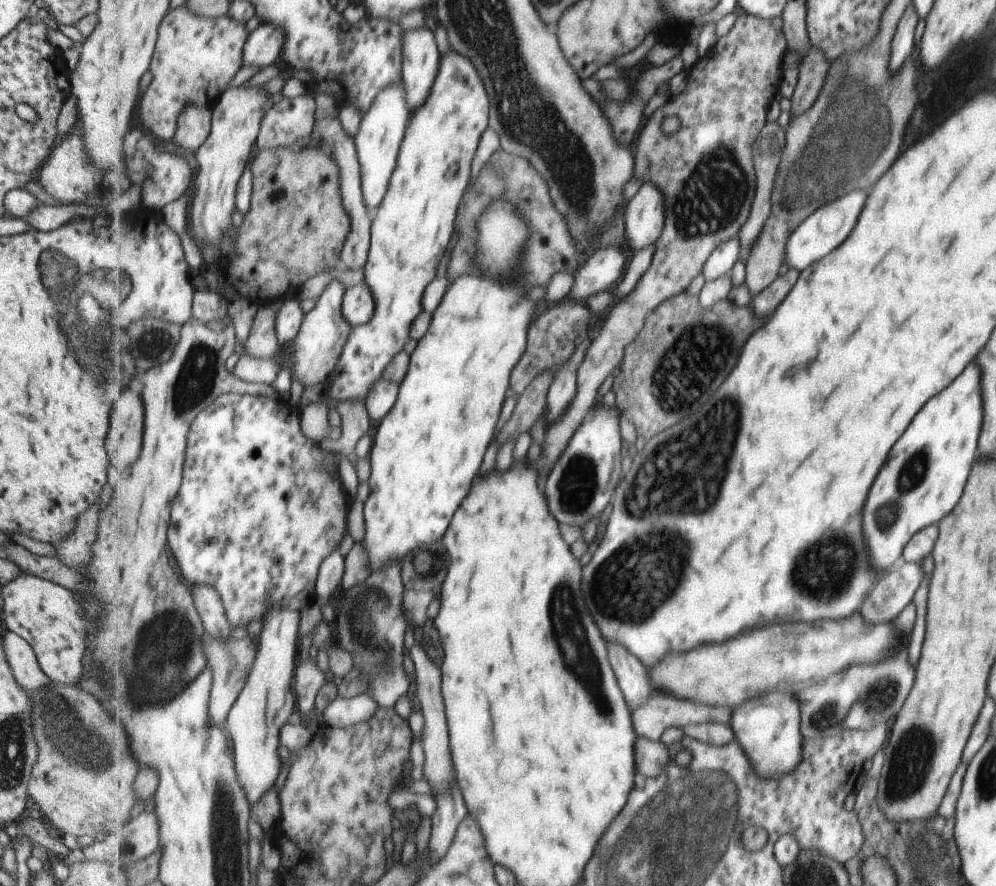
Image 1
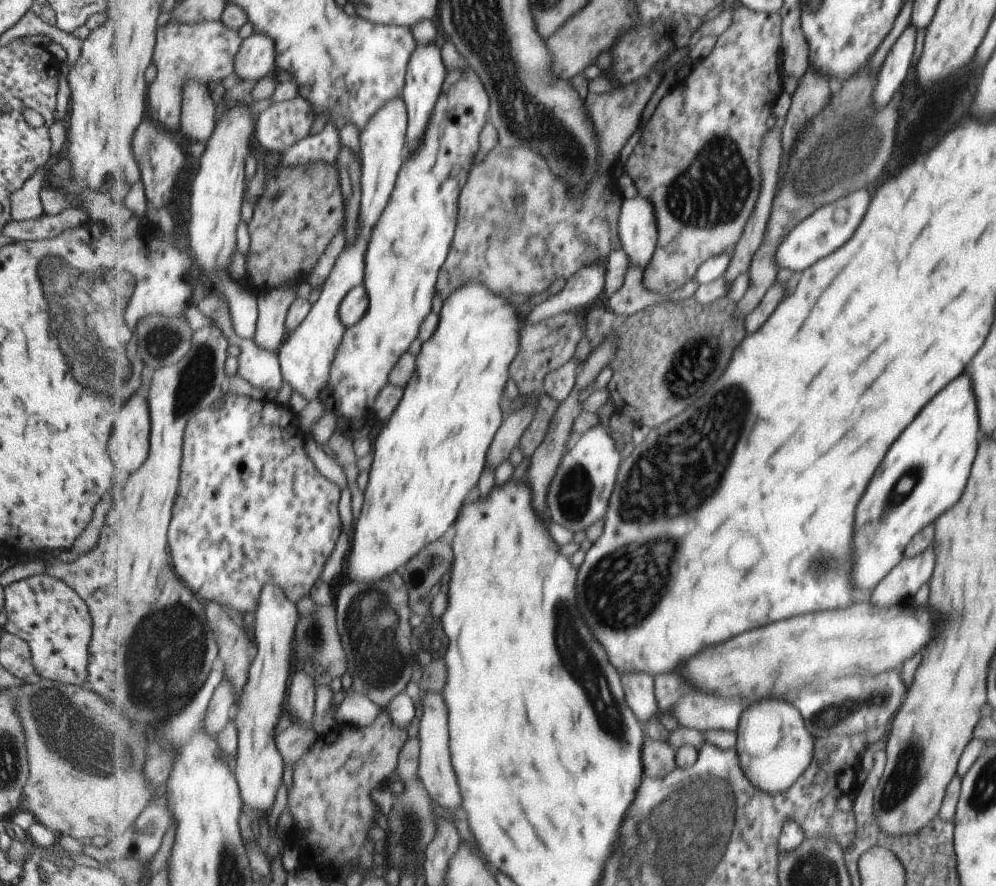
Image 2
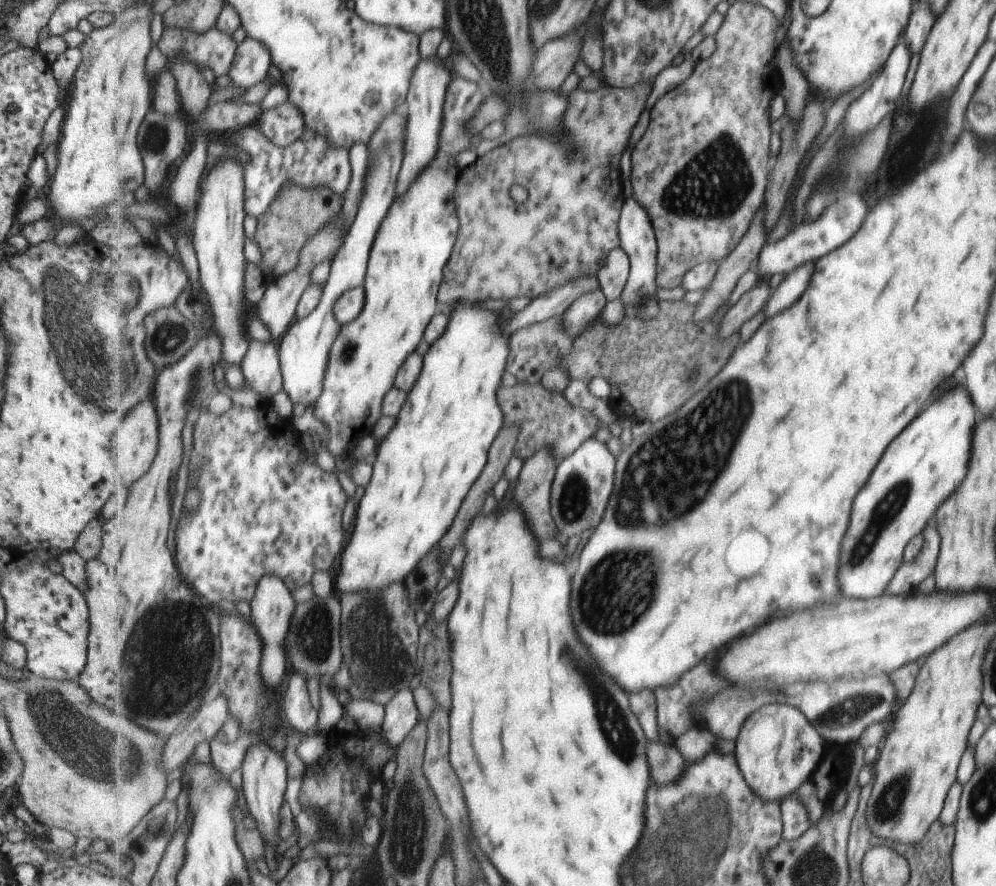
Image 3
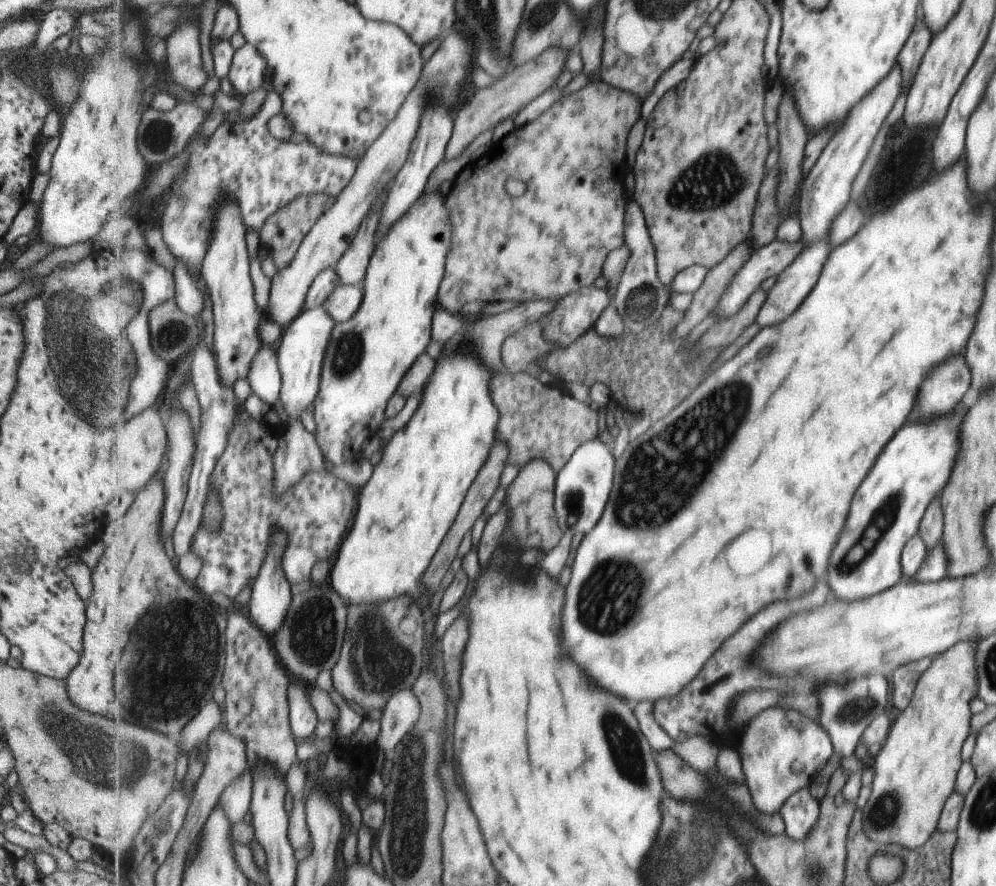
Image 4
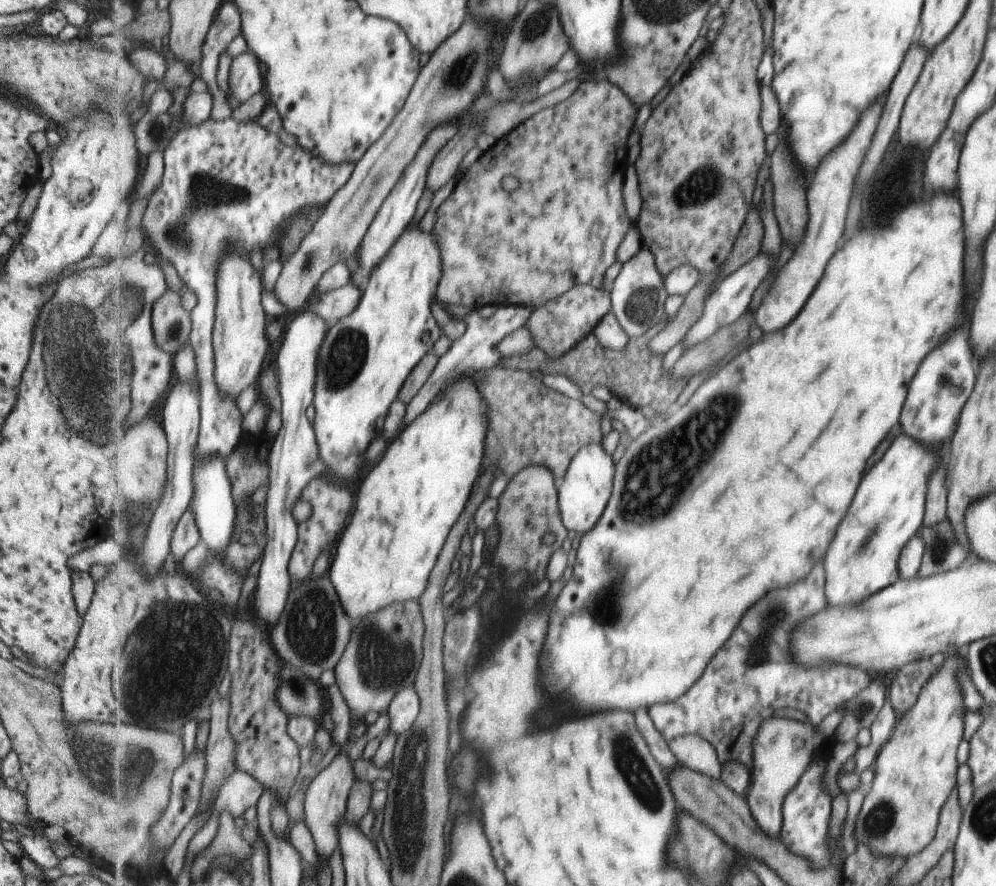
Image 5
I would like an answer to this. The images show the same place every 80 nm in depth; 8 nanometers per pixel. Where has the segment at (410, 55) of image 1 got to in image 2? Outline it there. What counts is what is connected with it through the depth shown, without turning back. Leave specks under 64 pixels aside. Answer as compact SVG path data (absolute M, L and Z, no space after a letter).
M436 43L418 44L408 64L408 80L402 97L408 108L408 146L407 150L416 149L427 136L435 114L436 104L443 94L444 82L447 80L447 67L442 57L442 48Z

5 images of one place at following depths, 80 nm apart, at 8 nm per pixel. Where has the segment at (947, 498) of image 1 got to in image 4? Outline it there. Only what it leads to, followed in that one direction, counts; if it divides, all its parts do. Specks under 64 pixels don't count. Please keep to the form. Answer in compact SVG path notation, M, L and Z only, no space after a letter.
M957 406L945 418L937 418L937 422L913 422L911 426L903 426L897 434L885 444L877 462L860 483L859 489L851 501L847 521L844 523L843 532L832 551L831 561L826 574L829 592L835 600L843 602L861 601L883 590L888 590L899 580L899 554L903 553L907 543L919 532L920 522L936 498L951 480L952 471L955 469L956 459L960 455L960 430L959 414L961 406Z

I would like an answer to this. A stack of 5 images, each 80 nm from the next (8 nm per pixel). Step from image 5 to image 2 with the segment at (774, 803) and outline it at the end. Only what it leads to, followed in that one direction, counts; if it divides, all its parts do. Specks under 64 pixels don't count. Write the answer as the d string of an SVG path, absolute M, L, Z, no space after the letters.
M761 700L742 712L737 730L736 748L749 780L765 792L777 794L805 770L812 757L814 739L805 730L799 711L784 700Z

